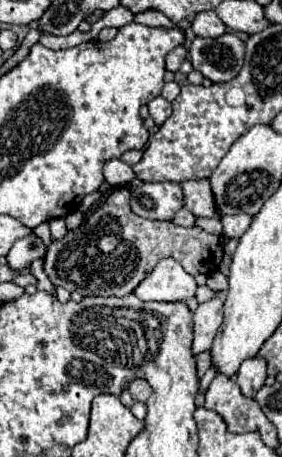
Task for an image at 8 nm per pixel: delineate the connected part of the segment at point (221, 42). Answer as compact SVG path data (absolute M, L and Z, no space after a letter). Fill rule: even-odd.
M234 33L222 37L196 37L188 49L192 67L212 83L232 81L244 61L244 43Z

